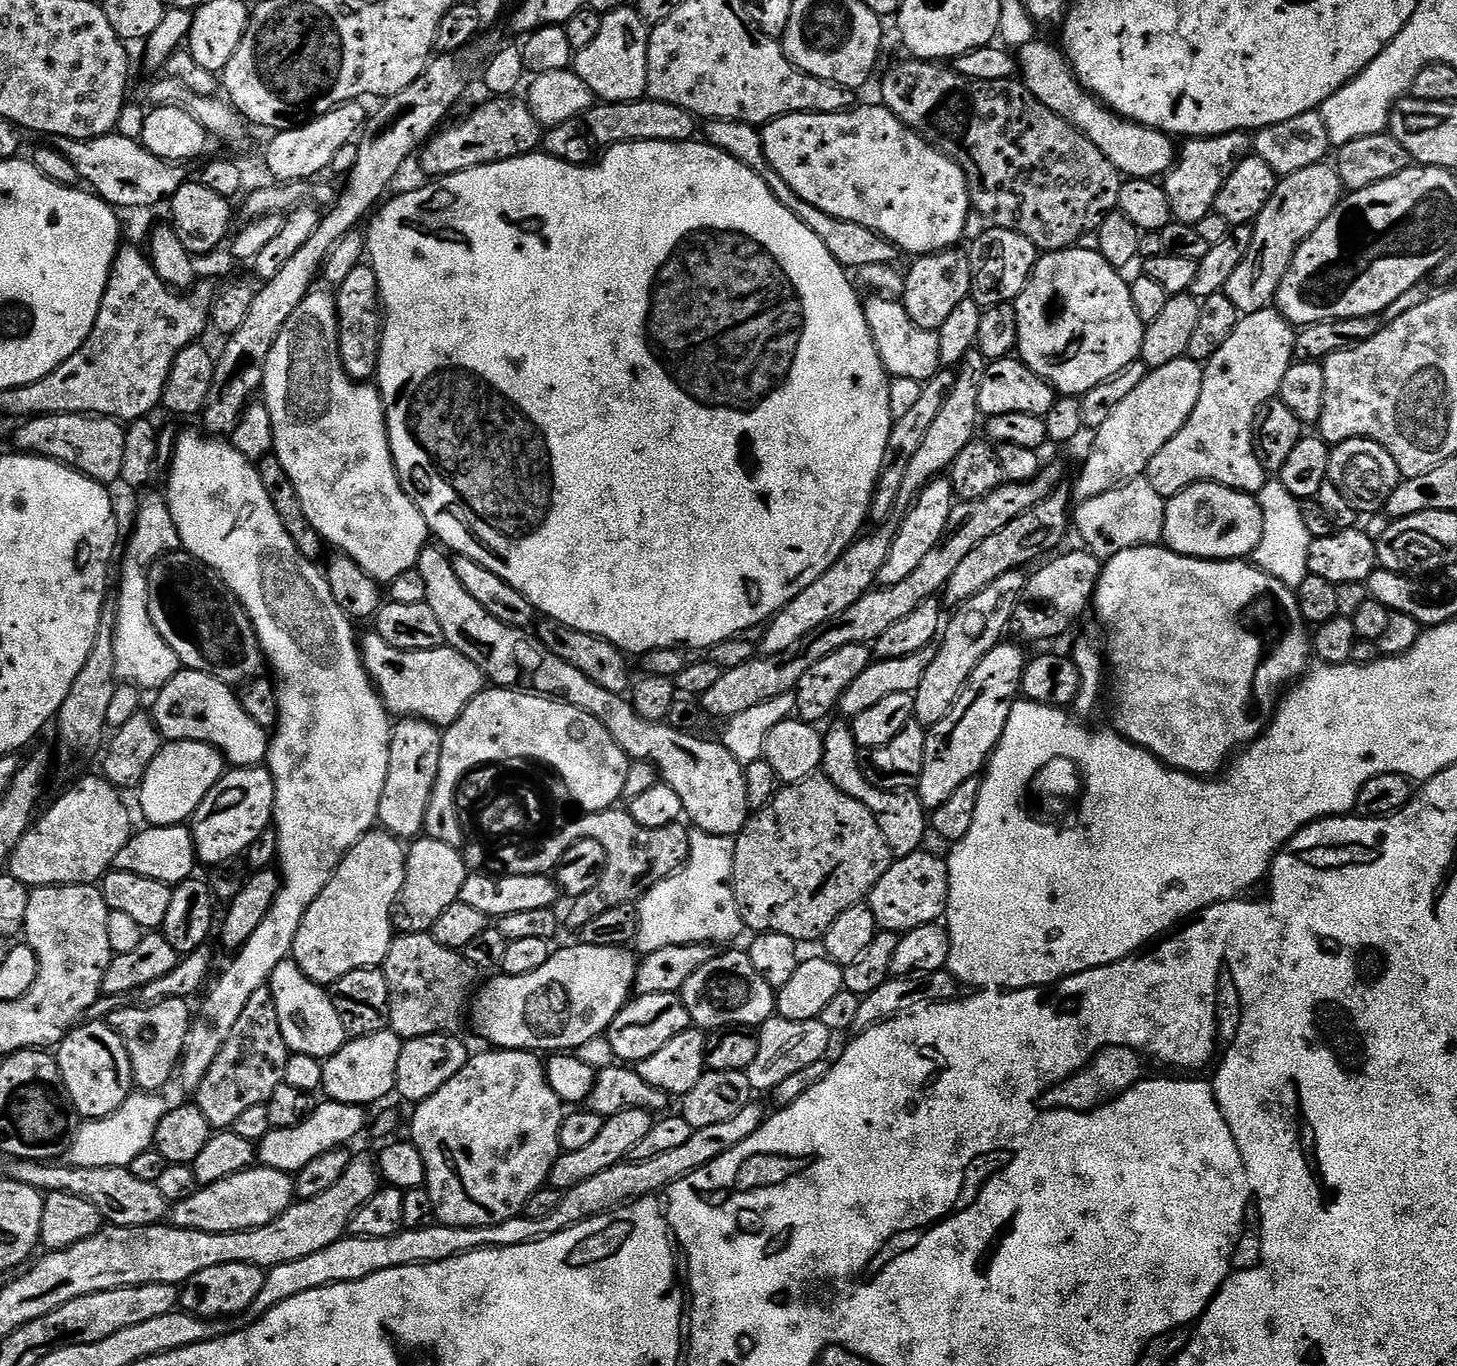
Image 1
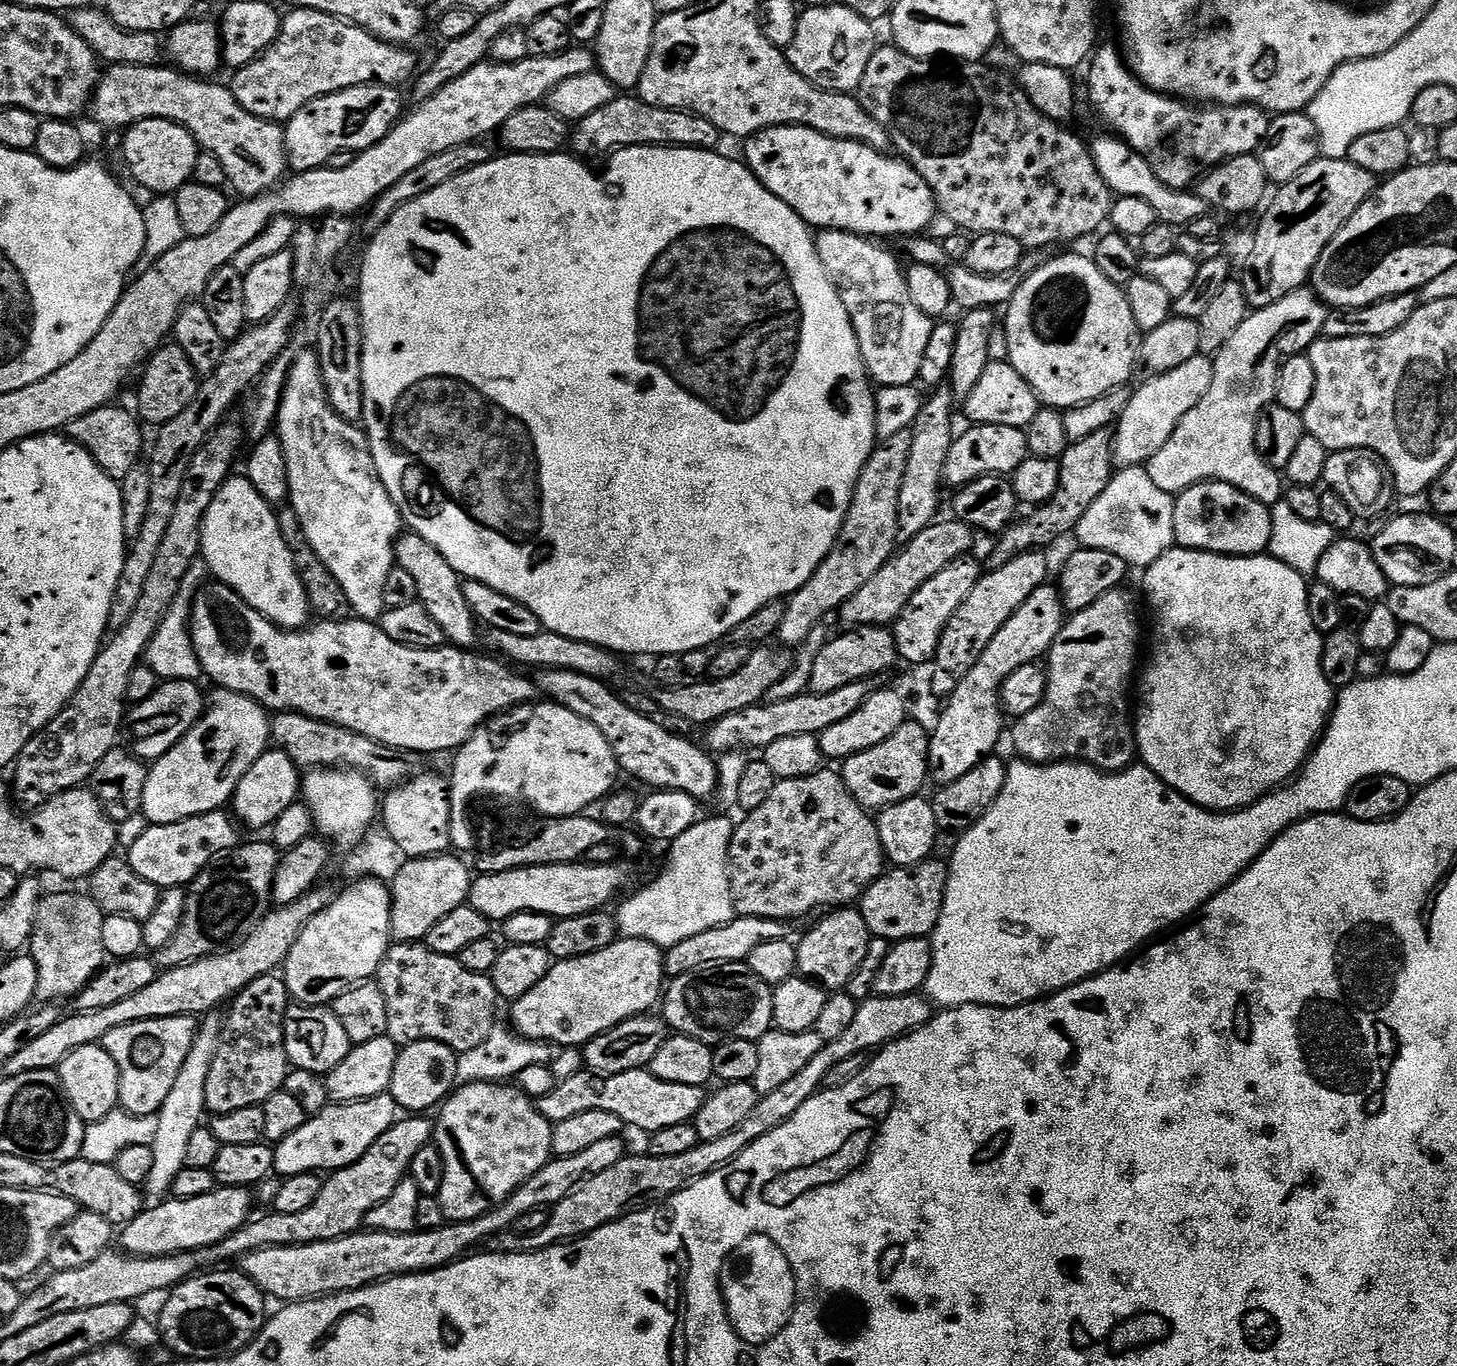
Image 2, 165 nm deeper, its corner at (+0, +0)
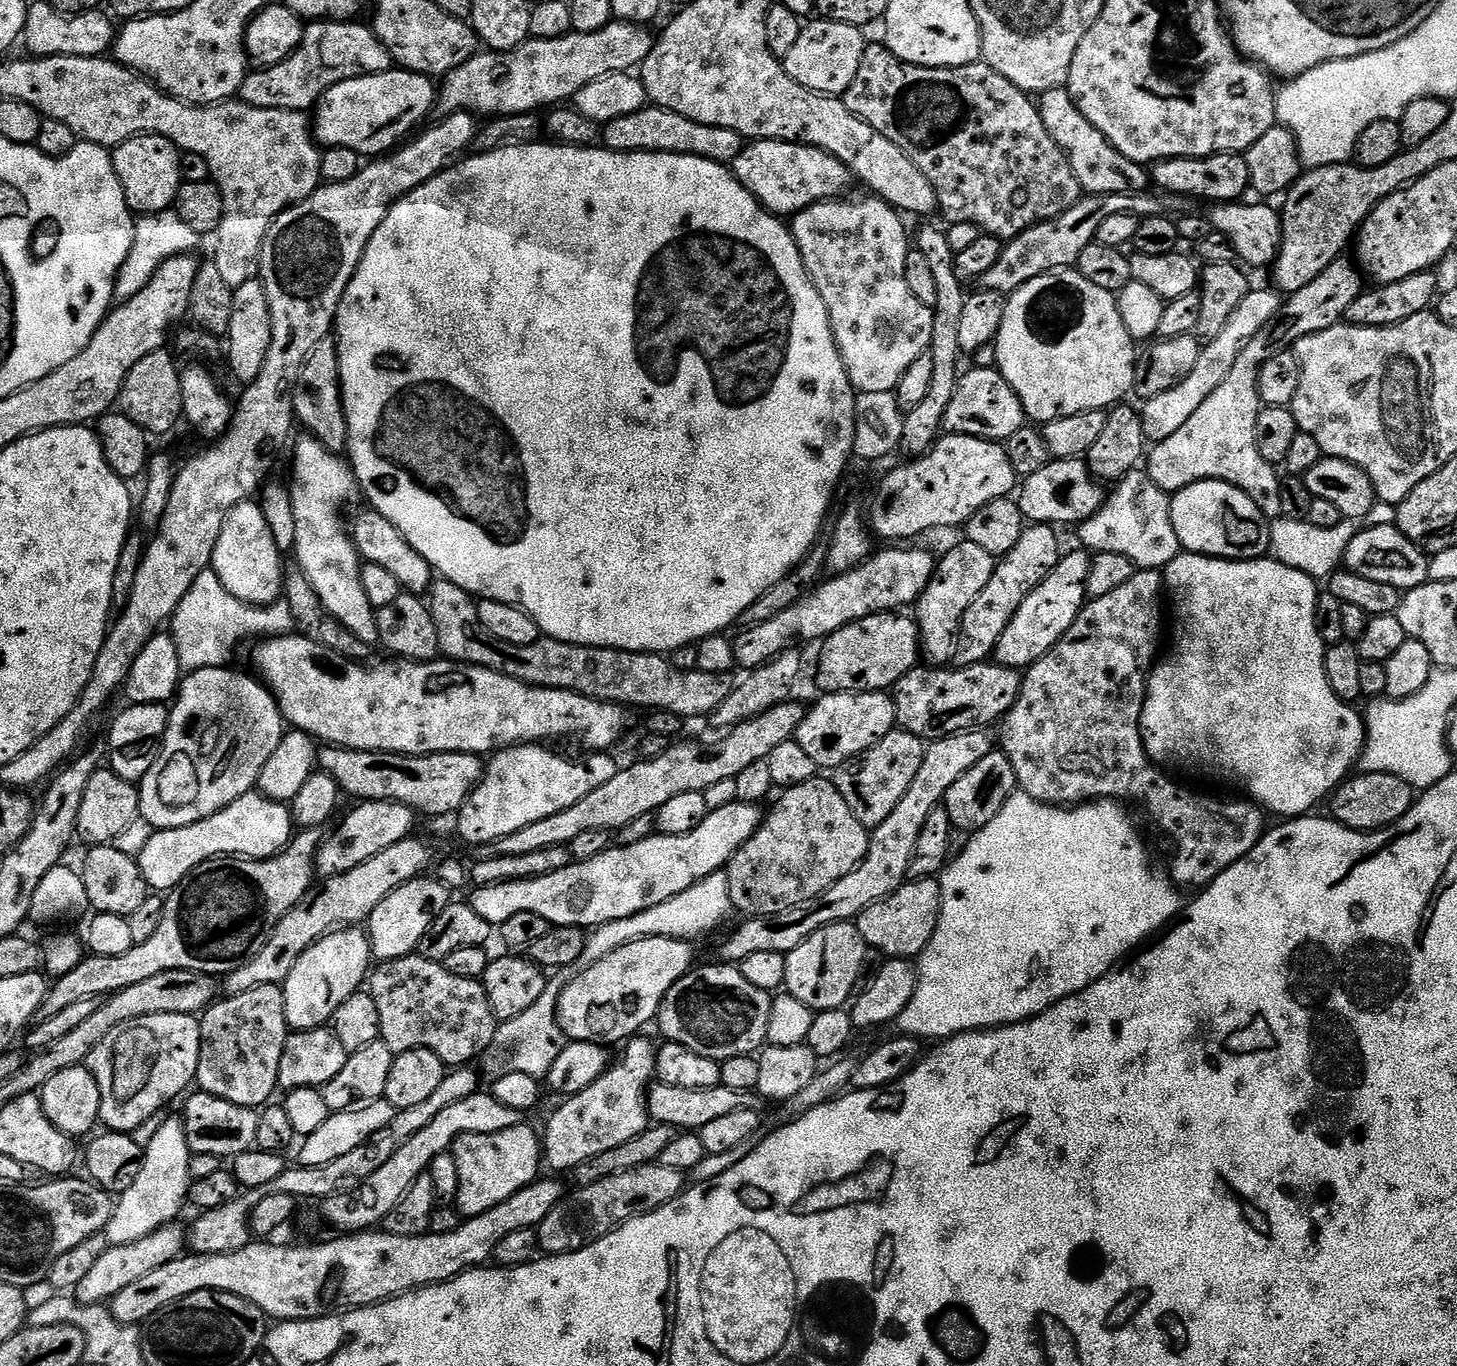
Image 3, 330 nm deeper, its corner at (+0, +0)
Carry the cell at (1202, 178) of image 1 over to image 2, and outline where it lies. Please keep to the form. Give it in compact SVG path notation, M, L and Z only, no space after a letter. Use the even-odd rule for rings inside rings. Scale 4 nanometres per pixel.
M1103 44L1095 49L1087 65L1088 96L1092 99L1097 114L1112 127L1109 129L1121 140L1131 144L1135 152L1146 158L1146 162L1150 162L1150 170L1158 174L1158 178L1167 188L1191 189L1211 168L1217 168L1225 160L1249 155L1254 146L1258 146L1266 138L1270 116L1263 108L1258 108L1255 104L1193 106L1183 99L1155 92L1131 72L1125 57L1119 51L1116 53L1110 45Z

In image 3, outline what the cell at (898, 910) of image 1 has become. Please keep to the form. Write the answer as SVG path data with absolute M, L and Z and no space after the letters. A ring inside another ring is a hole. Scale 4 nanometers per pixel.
M912 878L895 888L885 900L876 900L862 910L854 923L858 934L862 934L864 943L873 953L881 952L881 957L897 960L912 960L918 958L926 950L930 938L936 929L940 917L940 882L936 878Z

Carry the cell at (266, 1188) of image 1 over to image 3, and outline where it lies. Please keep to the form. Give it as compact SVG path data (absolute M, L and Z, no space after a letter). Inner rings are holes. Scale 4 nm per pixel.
M173 1222L151 1233L148 1237L140 1238L138 1241L130 1242L128 1245L108 1246L103 1254L94 1262L94 1266L87 1271L86 1276L82 1278L74 1289L74 1296L81 1304L101 1304L111 1301L113 1296L118 1295L130 1282L138 1282L145 1274L150 1274L153 1270L158 1270L158 1266L166 1266L166 1262L176 1259L181 1255L186 1240L186 1232L183 1227L179 1228L179 1223Z

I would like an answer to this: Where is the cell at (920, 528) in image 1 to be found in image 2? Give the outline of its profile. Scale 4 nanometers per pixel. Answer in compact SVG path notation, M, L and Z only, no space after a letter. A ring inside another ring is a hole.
M940 386L931 397L925 399L922 410L918 414L916 423L911 429L912 445L910 446L910 462L906 462L906 478L902 478L902 494L898 494L898 534L900 540L907 542L913 540L922 530L926 530L937 519L936 511L940 508L940 488L944 484L944 467L946 454L950 454L950 446L954 439L952 432L952 404L954 397L951 387Z

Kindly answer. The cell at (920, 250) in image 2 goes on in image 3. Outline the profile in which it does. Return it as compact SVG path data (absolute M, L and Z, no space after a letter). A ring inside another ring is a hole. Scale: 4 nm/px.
M1102 194L1094 196L1085 195L1070 210L1066 210L1061 216L1052 220L1043 220L1033 228L1027 228L1022 234L1018 234L1012 240L1004 244L1002 254L986 274L982 274L978 281L979 287L985 292L998 292L1011 294L1017 292L1026 282L1030 282L1039 276L1045 276L1048 272L1059 272L1071 269L1086 250L1086 246L1094 243L1098 234L1098 226L1102 221L1111 218L1113 214L1130 214L1131 216L1163 216L1176 214L1182 204L1181 197L1171 194L1148 196L1149 194Z

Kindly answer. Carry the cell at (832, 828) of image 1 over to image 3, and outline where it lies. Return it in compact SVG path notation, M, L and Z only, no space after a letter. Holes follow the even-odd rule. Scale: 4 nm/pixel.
M813 778L802 782L793 788L783 789L775 797L776 805L772 809L767 809L766 815L761 819L760 826L756 833L746 841L739 850L732 856L726 865L728 873L728 885L730 886L730 902L733 909L738 913L741 912L741 917L744 918L763 918L773 916L774 914L782 914L782 910L790 910L794 906L798 906L798 902L806 902L810 898L814 898L818 894L822 894L830 886L834 886L834 882L838 882L842 878L846 878L846 874L850 874L857 866L863 862L865 856L868 855L868 841L870 839L869 829L862 826L862 822L858 822L858 818L854 818L854 814L850 814L850 806L846 806L846 802L842 798L842 794L838 794L838 790L832 785L831 779Z

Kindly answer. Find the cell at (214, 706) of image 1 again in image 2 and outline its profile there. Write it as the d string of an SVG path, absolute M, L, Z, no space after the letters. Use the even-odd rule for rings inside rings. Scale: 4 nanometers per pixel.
M165 680L160 687L154 690L154 694L150 694L150 698L146 698L140 704L132 704L122 725L123 739L128 739L127 751L145 762L155 762L162 759L204 715L206 696L205 693L200 693L200 686L199 683L190 680Z

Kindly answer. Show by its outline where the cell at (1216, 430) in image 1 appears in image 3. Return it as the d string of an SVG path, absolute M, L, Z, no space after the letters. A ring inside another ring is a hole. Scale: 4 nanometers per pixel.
M1341 258L1335 260L1330 266L1326 266L1326 270L1322 270L1322 274L1318 274L1318 278L1314 278L1314 282L1310 282L1310 286L1302 286L1302 290L1291 293L1281 303L1280 309L1276 311L1276 317L1266 326L1262 326L1262 330L1258 330L1258 334L1254 334L1254 338L1250 338L1250 342L1240 351L1234 362L1234 370L1230 370L1230 374L1226 374L1222 386L1218 386L1214 390L1214 394L1210 394L1210 398L1206 398L1206 402L1202 402L1202 406L1198 406L1197 412L1179 430L1170 434L1170 438L1151 445L1146 456L1148 477L1161 490L1169 494L1181 492L1186 486L1196 484L1200 480L1221 480L1245 492L1256 503L1258 510L1262 510L1265 518L1282 517L1281 473L1276 473L1279 471L1273 464L1266 462L1266 458L1262 458L1262 454L1258 454L1258 442L1254 438L1254 426L1258 426L1258 414L1262 407L1256 382L1260 367L1277 352L1291 349L1296 341L1301 340L1304 336L1313 336L1315 332L1333 328L1335 324L1341 323L1350 302L1354 302L1354 298L1358 298L1365 288L1366 284L1362 279L1359 267L1351 259Z

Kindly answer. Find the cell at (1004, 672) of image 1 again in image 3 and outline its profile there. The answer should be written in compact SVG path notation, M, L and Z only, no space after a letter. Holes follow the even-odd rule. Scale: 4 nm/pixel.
M1065 551L1060 557L1058 566L1043 580L1037 588L1018 606L1018 614L1002 630L998 646L994 653L995 663L1005 664L1008 668L1027 670L1036 664L1056 643L1074 626L1078 614L1086 603L1088 571L1092 565L1089 553Z

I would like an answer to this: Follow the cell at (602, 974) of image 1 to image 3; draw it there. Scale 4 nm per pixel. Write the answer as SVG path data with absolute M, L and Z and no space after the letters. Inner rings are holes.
M651 936L630 942L594 962L594 966L566 985L557 1002L556 1020L567 1039L613 1046L637 1035L643 1024L657 1019L660 1003L670 986L693 967L692 946L687 940Z

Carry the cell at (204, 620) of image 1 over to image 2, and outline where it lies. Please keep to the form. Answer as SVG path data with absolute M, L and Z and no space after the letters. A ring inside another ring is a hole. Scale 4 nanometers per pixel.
M211 582L193 600L190 600L190 631L192 633L192 645L196 651L196 657L200 663L203 675L209 676L223 691L237 692L257 700L265 710L272 712L297 712L306 714L315 720L324 720L327 724L340 724L343 728L349 728L351 732L357 732L359 736L365 736L375 740L377 744L385 744L388 748L398 748L402 752L448 752L461 748L470 739L472 733L481 727L483 720L512 708L515 704L524 704L527 700L535 701L538 689L531 679L524 676L515 676L513 669L507 663L493 658L491 655L475 656L472 650L461 650L455 646L443 648L411 648L394 642L394 638L386 638L386 634L380 629L379 623L362 620L359 618L341 618L338 620L320 620L313 623L307 630L289 630L277 628L272 621L265 618L261 612L254 610L232 588L227 588L219 582Z

